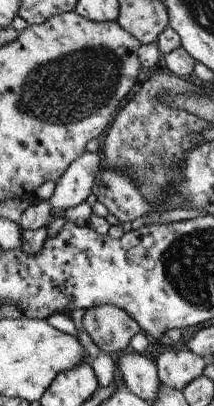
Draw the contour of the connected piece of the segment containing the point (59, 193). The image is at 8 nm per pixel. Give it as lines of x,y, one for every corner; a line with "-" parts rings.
83,152
56,179
54,191
47,199
55,211
75,207
95,191
100,169
100,158
95,152

